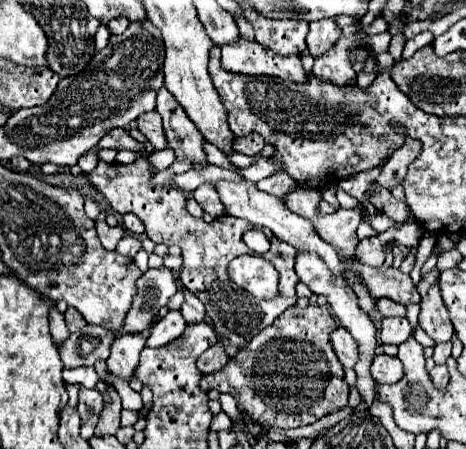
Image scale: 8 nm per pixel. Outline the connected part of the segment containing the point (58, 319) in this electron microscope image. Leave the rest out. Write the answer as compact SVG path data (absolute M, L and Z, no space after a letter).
M55 305L51 307L49 323L51 323L51 335L53 335L53 339L55 339L55 345L61 345L61 343L69 337L69 329L67 329L67 325L65 325L63 313L59 313Z

